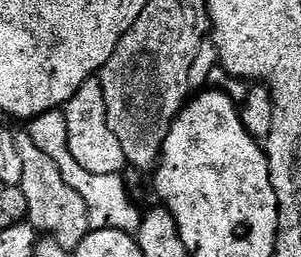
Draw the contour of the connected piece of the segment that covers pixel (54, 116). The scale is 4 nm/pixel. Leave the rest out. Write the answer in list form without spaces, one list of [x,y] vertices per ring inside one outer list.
[[[49,110],[32,119],[28,123],[27,132],[33,143],[43,152],[47,152],[51,160],[55,160],[63,180],[67,180],[67,184],[71,184],[71,188],[75,188],[75,192],[83,196],[89,209],[89,225],[92,229],[136,232],[141,227],[142,211],[137,211],[136,204],[129,199],[129,190],[125,187],[121,174],[95,176],[95,172],[87,172],[87,168],[75,164],[75,156],[71,156],[67,142],[67,120],[61,110]]]

